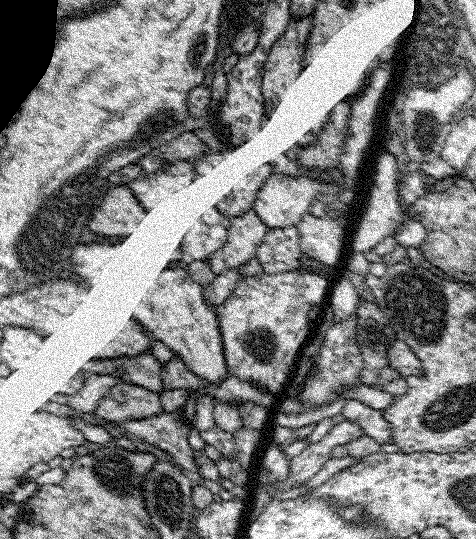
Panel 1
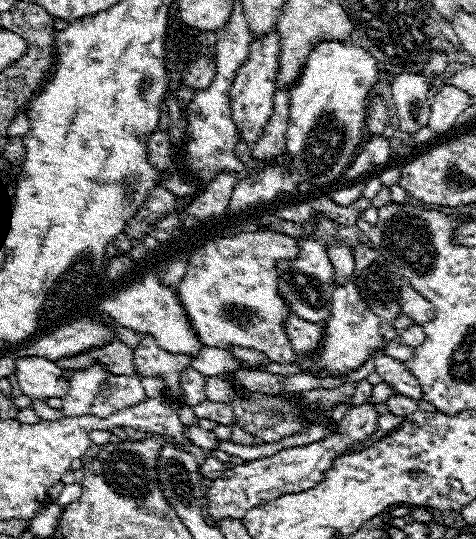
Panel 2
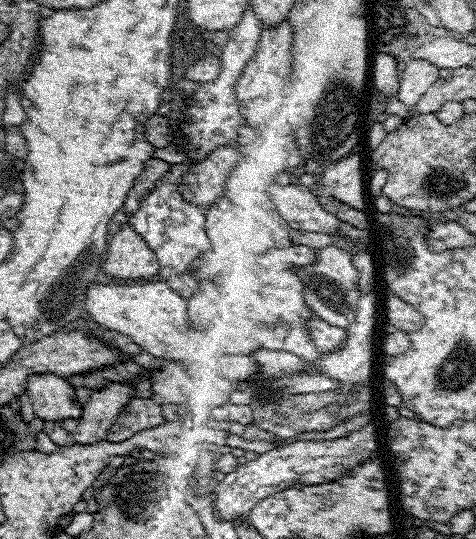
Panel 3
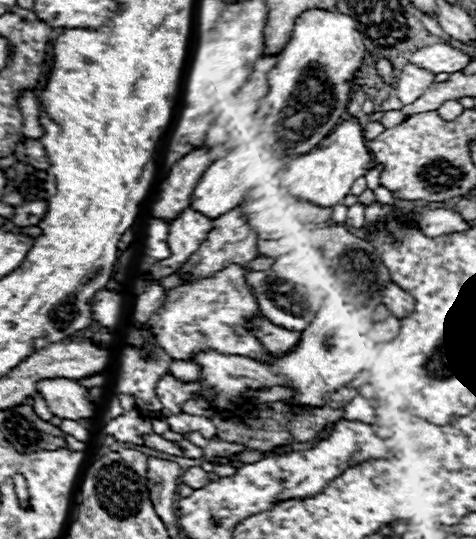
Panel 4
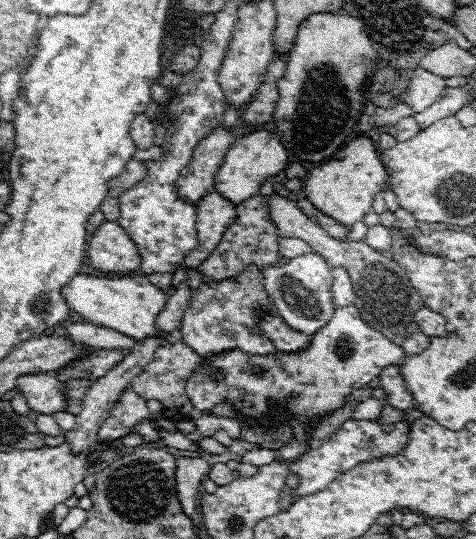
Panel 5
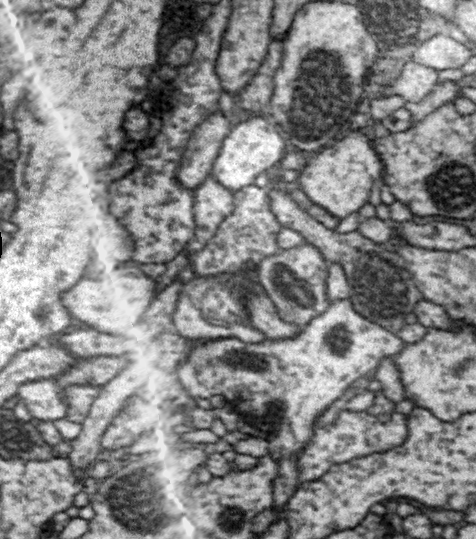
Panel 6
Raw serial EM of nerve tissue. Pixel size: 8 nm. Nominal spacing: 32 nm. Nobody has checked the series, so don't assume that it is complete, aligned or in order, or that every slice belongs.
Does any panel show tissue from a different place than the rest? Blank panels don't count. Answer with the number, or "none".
none

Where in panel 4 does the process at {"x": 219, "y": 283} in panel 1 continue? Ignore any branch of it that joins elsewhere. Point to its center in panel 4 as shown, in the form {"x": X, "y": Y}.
{"x": 150, "y": 301}

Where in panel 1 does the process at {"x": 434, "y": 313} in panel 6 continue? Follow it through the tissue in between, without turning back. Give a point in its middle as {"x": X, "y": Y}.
{"x": 403, "y": 360}

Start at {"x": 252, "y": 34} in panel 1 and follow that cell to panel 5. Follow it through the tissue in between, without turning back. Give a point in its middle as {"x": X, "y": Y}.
{"x": 187, "y": 60}

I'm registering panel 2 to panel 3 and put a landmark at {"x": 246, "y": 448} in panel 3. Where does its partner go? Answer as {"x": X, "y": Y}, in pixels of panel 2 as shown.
{"x": 232, "y": 452}

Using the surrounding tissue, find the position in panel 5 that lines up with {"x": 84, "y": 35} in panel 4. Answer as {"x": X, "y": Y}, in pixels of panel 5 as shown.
{"x": 73, "y": 19}

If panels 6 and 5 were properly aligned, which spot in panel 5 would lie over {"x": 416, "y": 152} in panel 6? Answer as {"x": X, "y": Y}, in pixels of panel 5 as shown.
{"x": 420, "y": 161}

